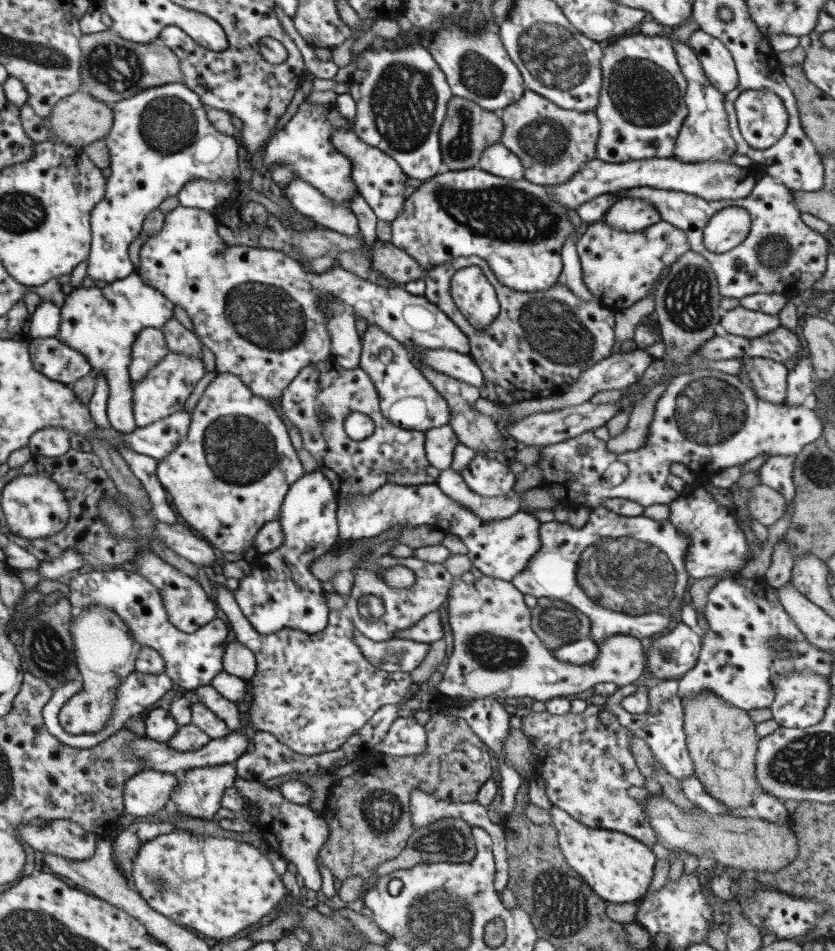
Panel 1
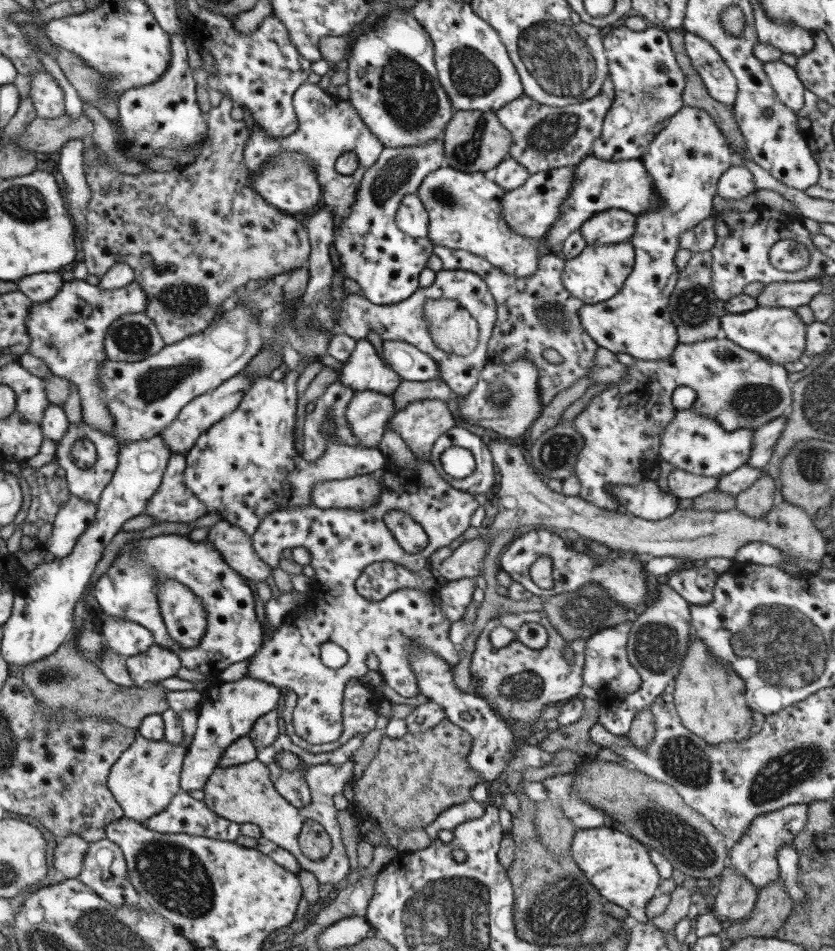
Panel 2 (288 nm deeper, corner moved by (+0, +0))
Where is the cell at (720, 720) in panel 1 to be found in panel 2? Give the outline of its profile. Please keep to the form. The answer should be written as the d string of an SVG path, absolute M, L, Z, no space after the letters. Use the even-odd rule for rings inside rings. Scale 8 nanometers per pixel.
M691 638L691 646L685 654L681 670L677 674L675 690L673 690L673 704L681 726L689 730L693 736L701 738L709 746L727 744L727 742L741 742L751 738L753 710L747 706L745 700L745 684L743 680L721 660L713 660L699 638Z

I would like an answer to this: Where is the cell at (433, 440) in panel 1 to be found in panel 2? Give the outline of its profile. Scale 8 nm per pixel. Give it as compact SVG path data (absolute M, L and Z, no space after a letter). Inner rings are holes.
M449 428L445 434L441 434L433 448L431 448L431 458L429 462L435 466L437 474L447 482L451 484L453 488L461 490L461 492L487 492L489 488L493 488L497 482L493 480L493 458L491 458L491 452L489 448L481 442L479 436L471 434L469 430L463 430L463 428ZM453 446L459 446L459 448L467 448L471 450L473 458L475 458L475 470L467 476L467 478L453 478L449 476L443 466L441 466L441 454L447 450L447 448L453 448Z

